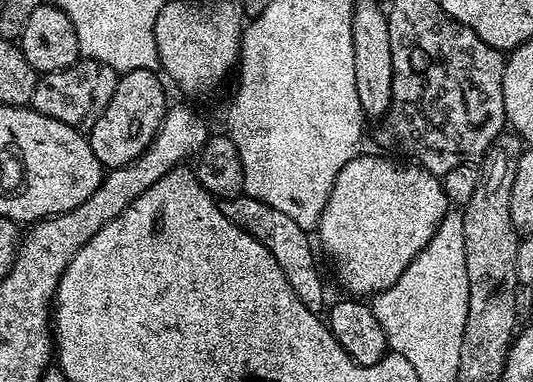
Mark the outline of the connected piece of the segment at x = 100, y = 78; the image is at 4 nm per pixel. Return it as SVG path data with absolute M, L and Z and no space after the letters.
M81 59L65 69L43 74L34 87L30 105L42 115L58 119L58 123L66 123L75 129L88 131L102 115L102 111L106 111L106 103L110 103L114 96L117 80L116 70L106 67L106 63Z

